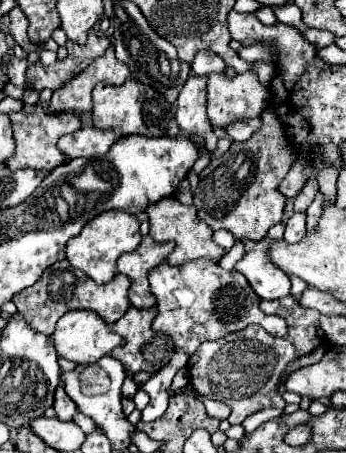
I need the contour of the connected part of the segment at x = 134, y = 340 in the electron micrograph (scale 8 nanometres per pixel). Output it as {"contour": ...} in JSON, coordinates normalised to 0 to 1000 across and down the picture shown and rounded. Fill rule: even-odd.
{"contour":[[[376,678],[370,691],[353,695],[353,704],[341,704],[324,726],[353,740],[358,762],[347,762],[347,770],[329,770],[318,784],[358,801],[364,815],[393,819],[445,819],[445,806],[428,806],[410,788],[410,762],[428,757],[445,744],[439,731],[439,709],[451,700],[457,682],[434,678],[434,682],[393,682]],[[382,784],[382,788],[370,788]]]}

